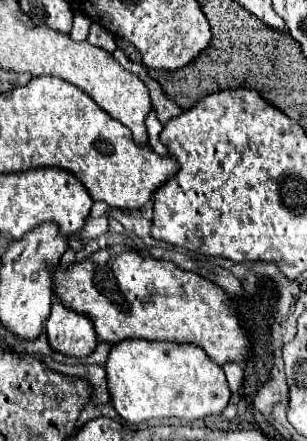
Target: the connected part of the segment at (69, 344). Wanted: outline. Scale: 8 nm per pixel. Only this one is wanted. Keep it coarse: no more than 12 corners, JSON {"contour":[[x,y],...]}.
{"contour":[[51,305],[45,331],[55,351],[85,357],[97,347],[93,321]]}

